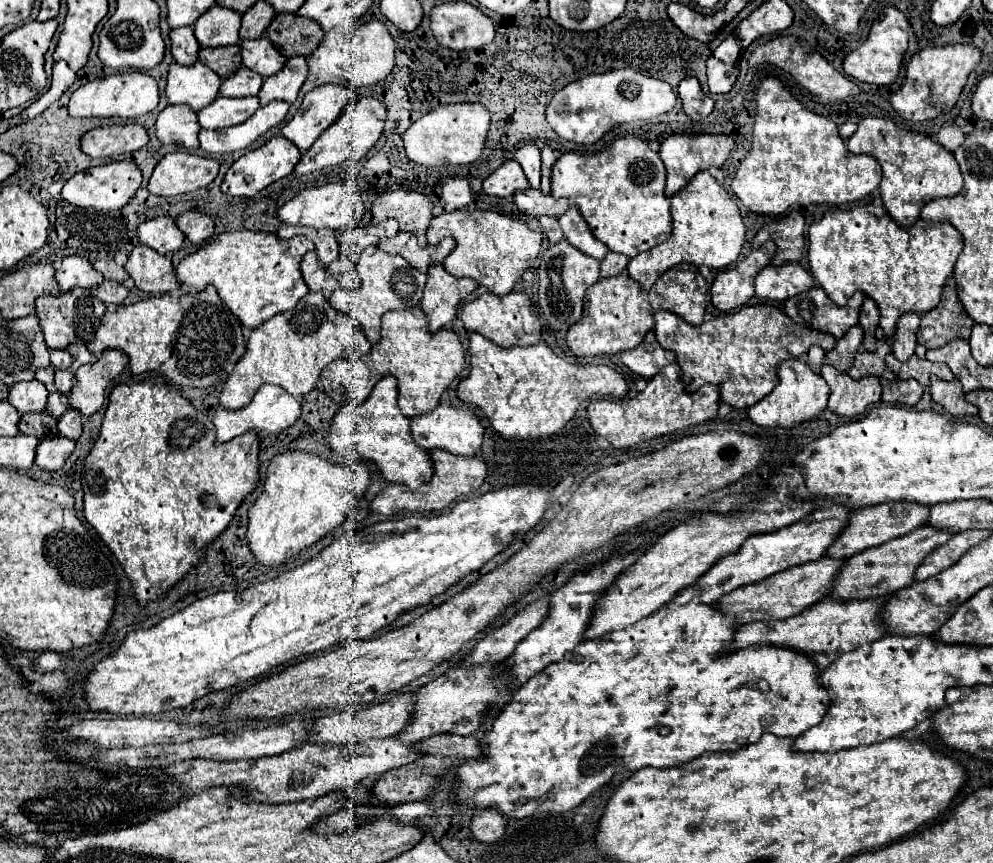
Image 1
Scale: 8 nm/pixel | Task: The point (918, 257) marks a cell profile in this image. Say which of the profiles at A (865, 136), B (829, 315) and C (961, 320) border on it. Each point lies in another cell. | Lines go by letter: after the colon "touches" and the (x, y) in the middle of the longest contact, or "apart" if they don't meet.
A: touches (894, 220)
B: touches (834, 302)
C: touches (940, 298)

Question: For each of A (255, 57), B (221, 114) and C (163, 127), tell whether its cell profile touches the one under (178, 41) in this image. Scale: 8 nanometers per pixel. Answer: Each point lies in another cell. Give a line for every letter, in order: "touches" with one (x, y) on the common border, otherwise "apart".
A: apart
B: apart
C: apart

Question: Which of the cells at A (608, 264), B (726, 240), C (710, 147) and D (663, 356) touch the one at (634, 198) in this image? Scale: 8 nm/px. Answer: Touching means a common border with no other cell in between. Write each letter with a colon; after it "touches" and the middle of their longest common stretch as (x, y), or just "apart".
A: touches (620, 253)
B: touches (665, 239)
C: touches (665, 177)
D: apart

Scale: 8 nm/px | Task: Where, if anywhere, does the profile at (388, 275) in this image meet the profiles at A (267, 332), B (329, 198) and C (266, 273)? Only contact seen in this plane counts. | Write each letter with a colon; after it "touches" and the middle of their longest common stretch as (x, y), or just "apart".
A: touches (352, 319)
B: apart
C: apart

